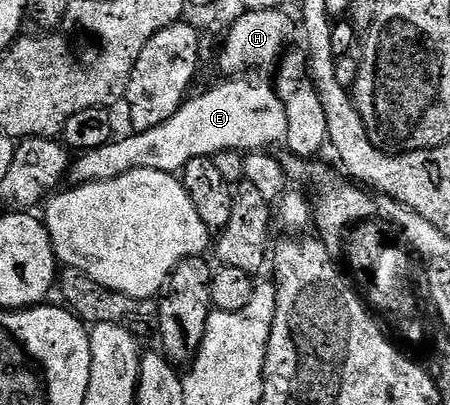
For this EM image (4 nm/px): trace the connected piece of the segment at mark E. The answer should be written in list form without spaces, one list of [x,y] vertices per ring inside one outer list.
[[[230,78],[203,96],[195,95],[168,122],[152,130],[134,132],[123,140],[114,138],[109,144],[83,151],[73,163],[68,180],[71,185],[104,182],[120,178],[132,170],[160,170],[178,174],[188,162],[201,156],[213,158],[222,151],[249,154],[269,149],[269,144],[281,145],[286,138],[288,118],[285,106],[270,84],[253,84],[250,78]]]

